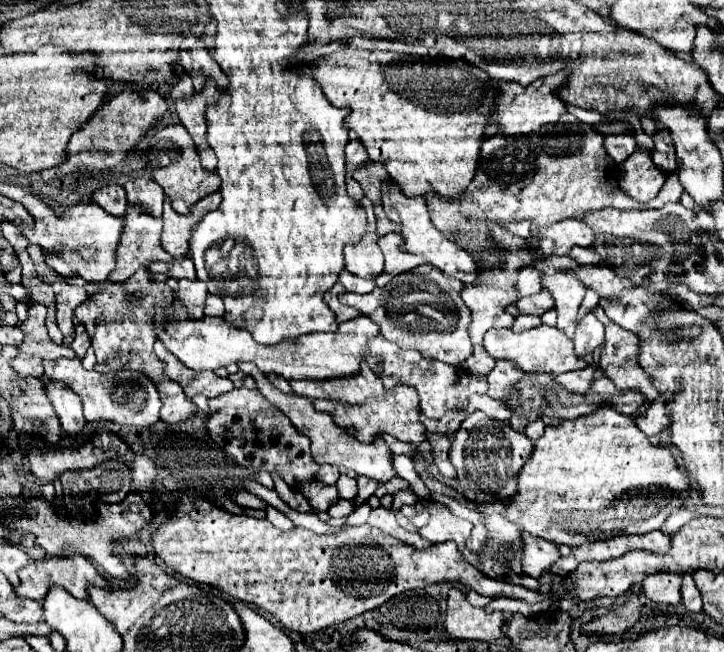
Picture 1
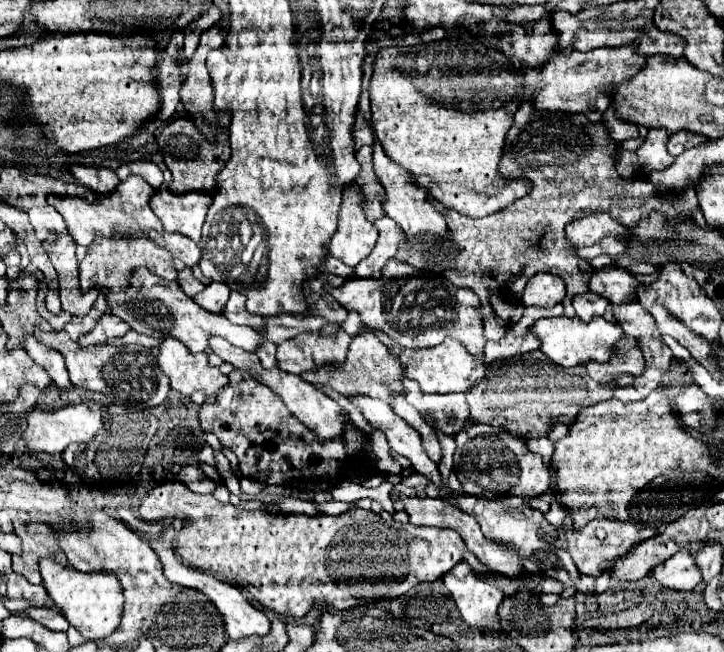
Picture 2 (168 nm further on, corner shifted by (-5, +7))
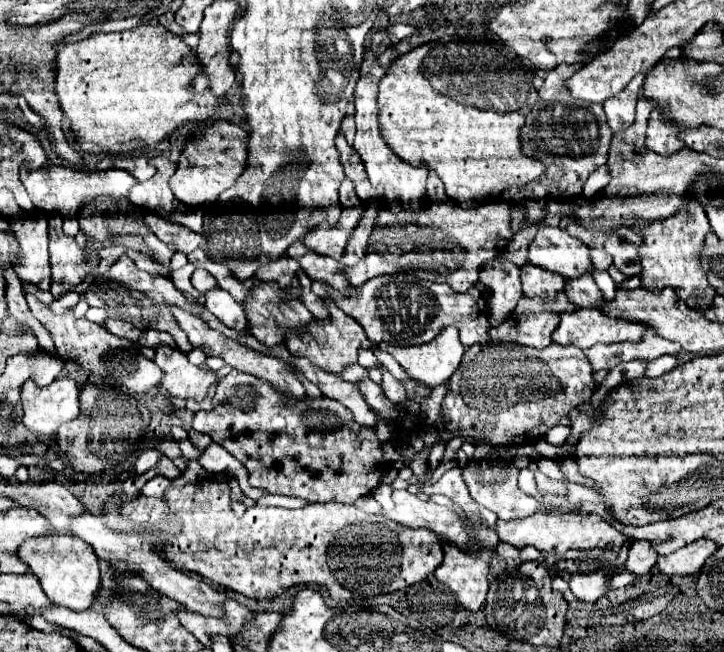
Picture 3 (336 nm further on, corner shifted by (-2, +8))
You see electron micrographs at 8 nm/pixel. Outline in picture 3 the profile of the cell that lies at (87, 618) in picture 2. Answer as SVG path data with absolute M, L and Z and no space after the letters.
M43 536L29 538L19 548L19 558L31 568L31 572L39 578L43 592L51 602L71 610L87 610L95 602L95 596L101 588L99 560L93 548L77 536Z

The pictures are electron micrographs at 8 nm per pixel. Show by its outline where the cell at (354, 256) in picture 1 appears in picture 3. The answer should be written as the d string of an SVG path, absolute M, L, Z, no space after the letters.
M337 224L331 230L319 230L315 234L309 234L303 240L303 244L317 254L325 254L335 260L341 260L351 232L353 232L353 224Z

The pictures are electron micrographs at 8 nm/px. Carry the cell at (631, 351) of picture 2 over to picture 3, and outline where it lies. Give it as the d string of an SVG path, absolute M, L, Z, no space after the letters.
M647 330L647 332L643 332L643 338L639 342L639 352L645 360L653 360L653 358L663 356L663 354L677 354L679 344L657 336L653 330Z

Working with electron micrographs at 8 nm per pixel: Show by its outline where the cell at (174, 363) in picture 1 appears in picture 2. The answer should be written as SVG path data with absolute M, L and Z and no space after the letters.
M166 341L162 343L164 347L160 349L160 367L162 371L170 377L170 387L182 395L192 395L194 391L202 391L206 395L216 395L226 383L228 377L218 369L218 367L210 367L208 359L204 353L186 353L180 355L180 351L166 351Z

